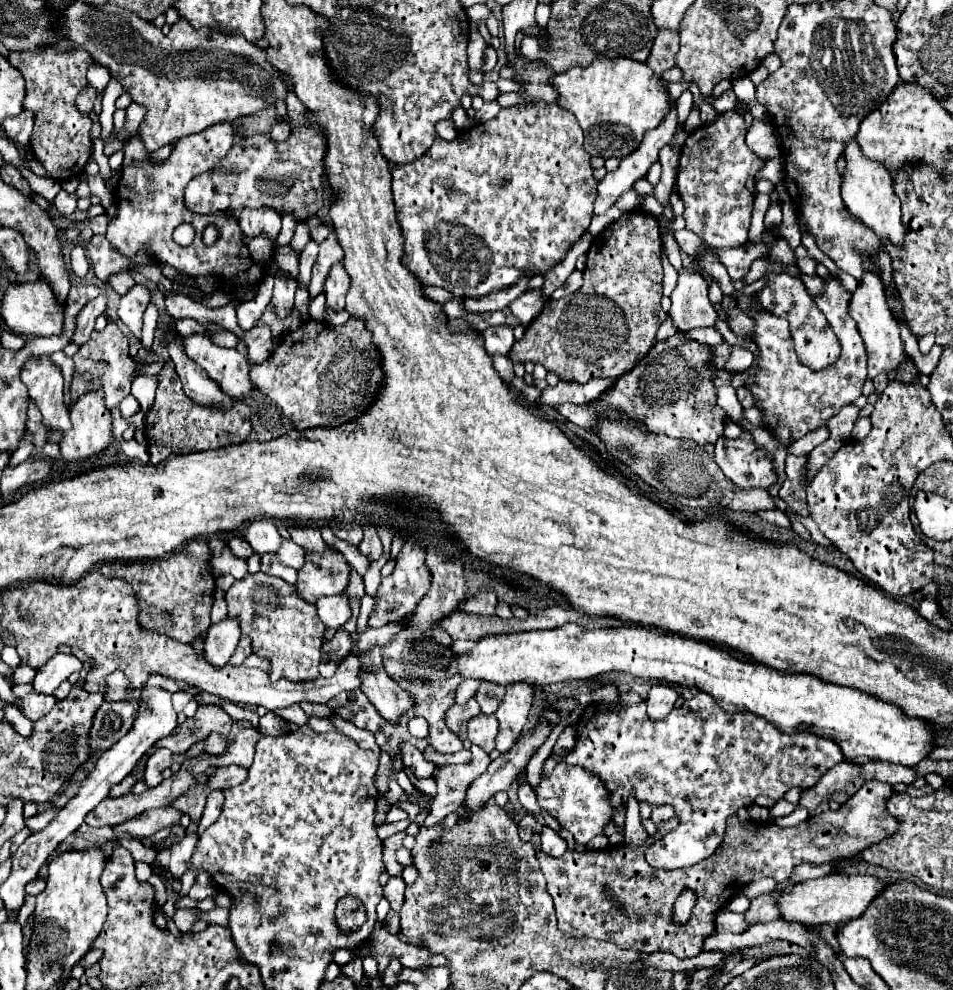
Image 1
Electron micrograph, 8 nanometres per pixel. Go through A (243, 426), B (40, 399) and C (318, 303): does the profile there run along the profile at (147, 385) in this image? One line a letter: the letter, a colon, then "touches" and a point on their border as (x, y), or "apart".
A: touches (154, 395)
B: apart
C: apart

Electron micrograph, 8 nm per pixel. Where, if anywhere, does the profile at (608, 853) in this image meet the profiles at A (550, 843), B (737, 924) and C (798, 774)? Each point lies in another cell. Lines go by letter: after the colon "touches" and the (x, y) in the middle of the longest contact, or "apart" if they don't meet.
A: touches (552, 854)
B: touches (715, 919)
C: touches (698, 862)

